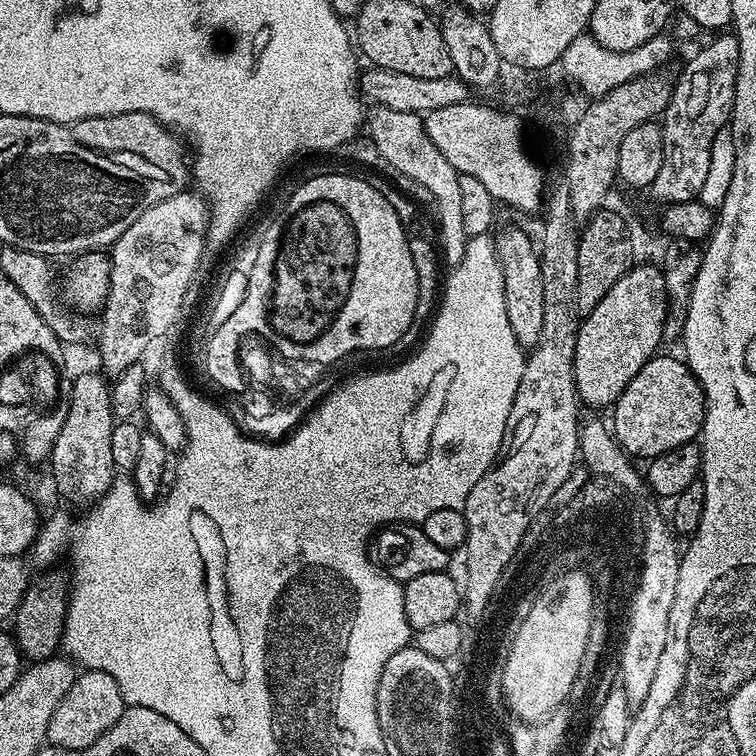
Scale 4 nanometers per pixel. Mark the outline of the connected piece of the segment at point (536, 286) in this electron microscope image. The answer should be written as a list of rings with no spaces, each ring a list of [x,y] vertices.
[[[504,228],[494,236],[498,266],[502,266],[502,286],[506,294],[506,319],[510,321],[510,330],[514,330],[514,338],[521,348],[531,350],[536,347],[538,334],[542,334],[543,295],[542,295],[542,266],[538,255],[537,245],[520,228]]]

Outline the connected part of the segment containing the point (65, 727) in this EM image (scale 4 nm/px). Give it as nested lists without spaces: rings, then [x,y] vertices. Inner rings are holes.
[[[81,671],[74,686],[66,690],[62,702],[58,702],[54,715],[50,717],[47,743],[54,748],[82,750],[98,742],[98,738],[102,738],[102,734],[106,734],[106,730],[110,730],[110,726],[122,718],[125,707],[122,690],[118,690],[118,682],[114,682],[110,674]]]

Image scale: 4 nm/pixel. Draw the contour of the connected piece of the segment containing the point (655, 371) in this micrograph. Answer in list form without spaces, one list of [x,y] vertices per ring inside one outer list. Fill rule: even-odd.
[[[657,354],[646,361],[642,370],[638,370],[638,374],[634,374],[634,378],[630,378],[630,386],[626,386],[626,390],[622,390],[622,394],[611,409],[613,412],[612,420],[610,419],[610,431],[629,457],[661,456],[678,446],[693,443],[700,435],[700,425],[704,422],[704,391],[694,378],[687,363],[679,355],[676,356]]]

